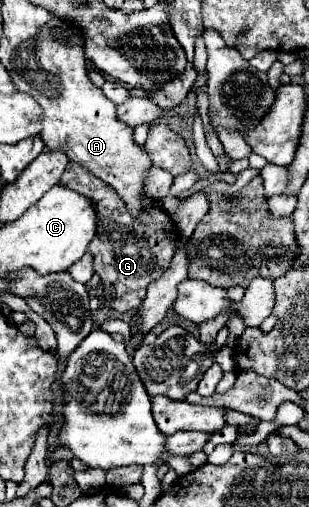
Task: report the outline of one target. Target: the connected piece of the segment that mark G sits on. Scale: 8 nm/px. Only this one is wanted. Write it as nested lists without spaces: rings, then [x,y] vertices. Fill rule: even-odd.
[[[68,161],[66,171],[62,173],[60,185],[66,185],[70,189],[76,189],[76,193],[84,193],[94,201],[98,209],[98,235],[94,241],[90,241],[90,255],[94,257],[94,273],[102,281],[104,297],[110,297],[110,291],[116,289],[116,297],[112,297],[110,307],[118,313],[134,311],[146,297],[146,287],[150,281],[156,281],[170,265],[174,257],[174,243],[176,233],[166,229],[166,225],[172,225],[170,217],[164,213],[158,201],[142,197],[142,205],[146,205],[144,217],[132,217],[130,211],[124,207],[122,199],[108,189],[98,177],[92,177],[90,171],[82,169],[82,165]]]

